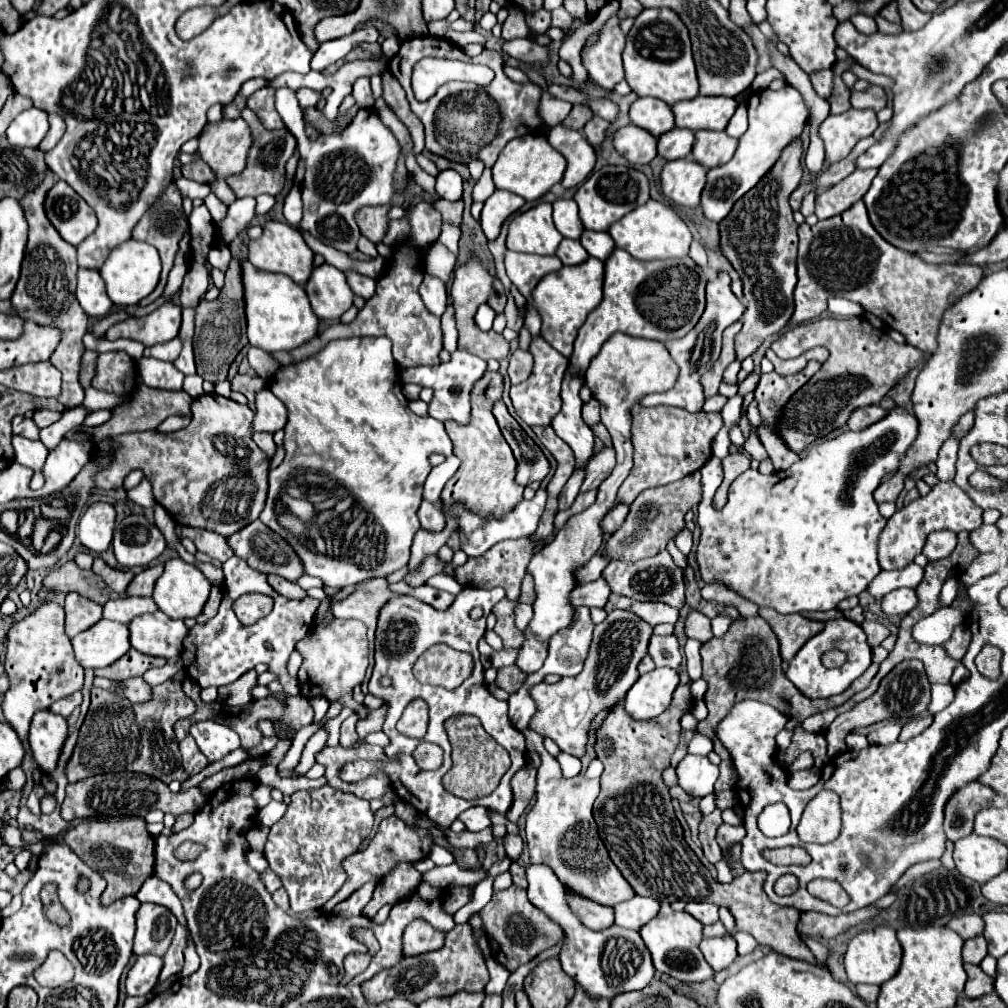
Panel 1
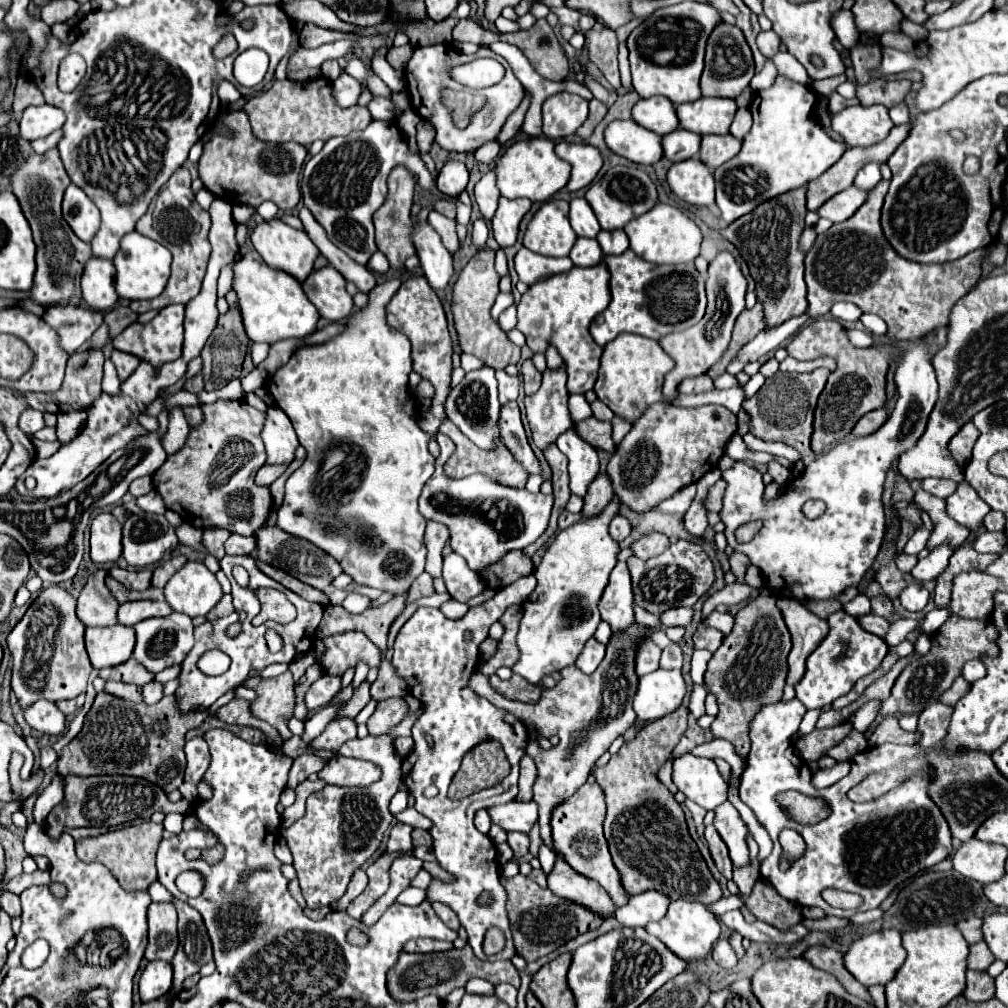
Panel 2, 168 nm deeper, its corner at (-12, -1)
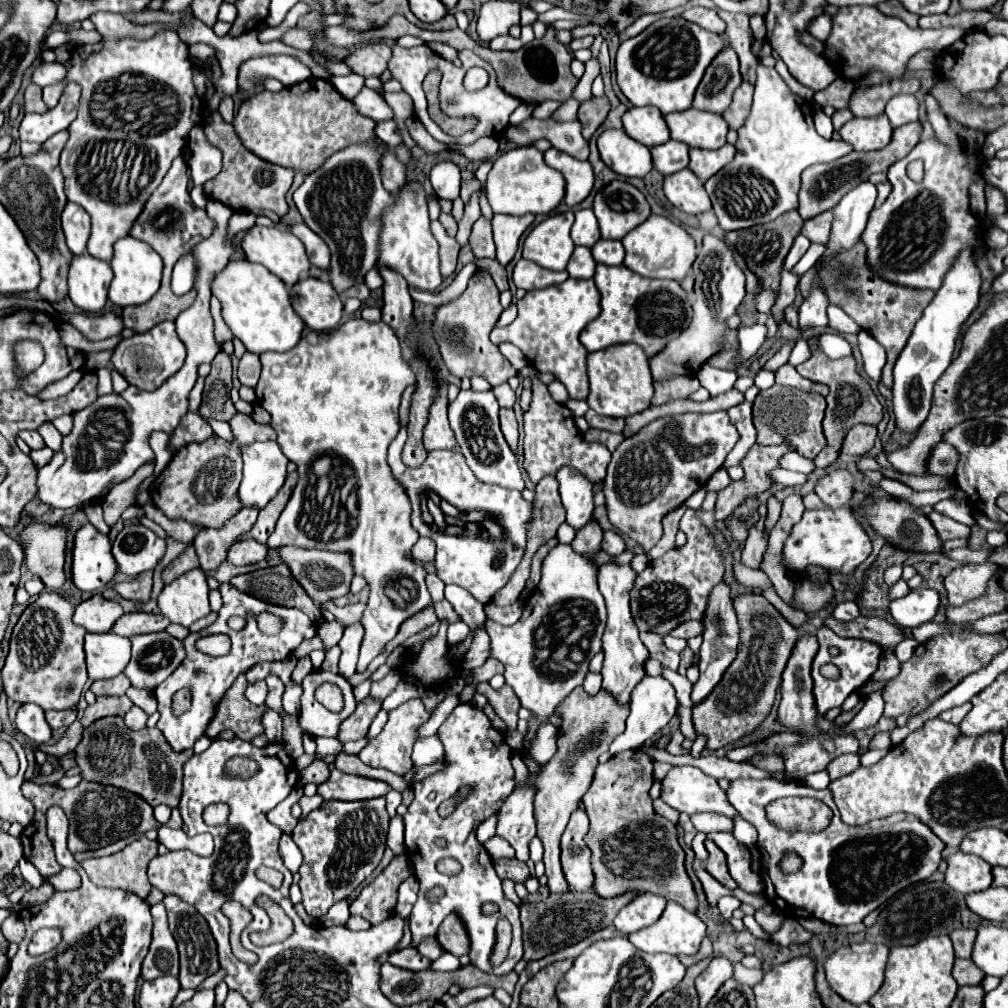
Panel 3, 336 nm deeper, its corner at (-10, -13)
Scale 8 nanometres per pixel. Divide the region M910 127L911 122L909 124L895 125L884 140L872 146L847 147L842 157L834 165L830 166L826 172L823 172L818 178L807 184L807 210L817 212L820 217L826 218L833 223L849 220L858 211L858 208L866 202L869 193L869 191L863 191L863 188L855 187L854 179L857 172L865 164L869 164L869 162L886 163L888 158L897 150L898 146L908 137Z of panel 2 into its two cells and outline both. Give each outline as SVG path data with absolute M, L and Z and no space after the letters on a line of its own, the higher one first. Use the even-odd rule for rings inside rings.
M909 122L909 124L895 125L892 127L892 130L890 130L890 133L886 135L884 140L877 144L873 144L872 146L847 147L847 150L844 151L842 157L840 157L834 165L830 166L826 172L823 172L818 178L807 184L807 210L817 212L824 202L827 202L832 196L851 186L851 184L854 183L857 172L862 169L865 164L869 164L869 162L886 163L888 158L897 150L898 146L908 137L910 127L911 122Z
M852 183L851 186L824 202L817 213L833 223L844 222L844 220L849 220L866 202L868 193L869 191L863 191L863 188L855 187Z

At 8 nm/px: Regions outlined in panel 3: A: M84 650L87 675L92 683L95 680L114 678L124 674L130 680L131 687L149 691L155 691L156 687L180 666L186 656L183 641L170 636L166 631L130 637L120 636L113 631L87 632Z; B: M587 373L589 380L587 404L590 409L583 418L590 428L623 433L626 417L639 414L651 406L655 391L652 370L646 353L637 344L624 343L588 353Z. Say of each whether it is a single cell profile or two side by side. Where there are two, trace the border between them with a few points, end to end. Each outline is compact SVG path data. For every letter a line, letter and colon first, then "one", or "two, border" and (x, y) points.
A: two, border (129, 637), (130, 657), (123, 669), (123, 673)
B: two, border (590, 409), (600, 415), (624, 419)

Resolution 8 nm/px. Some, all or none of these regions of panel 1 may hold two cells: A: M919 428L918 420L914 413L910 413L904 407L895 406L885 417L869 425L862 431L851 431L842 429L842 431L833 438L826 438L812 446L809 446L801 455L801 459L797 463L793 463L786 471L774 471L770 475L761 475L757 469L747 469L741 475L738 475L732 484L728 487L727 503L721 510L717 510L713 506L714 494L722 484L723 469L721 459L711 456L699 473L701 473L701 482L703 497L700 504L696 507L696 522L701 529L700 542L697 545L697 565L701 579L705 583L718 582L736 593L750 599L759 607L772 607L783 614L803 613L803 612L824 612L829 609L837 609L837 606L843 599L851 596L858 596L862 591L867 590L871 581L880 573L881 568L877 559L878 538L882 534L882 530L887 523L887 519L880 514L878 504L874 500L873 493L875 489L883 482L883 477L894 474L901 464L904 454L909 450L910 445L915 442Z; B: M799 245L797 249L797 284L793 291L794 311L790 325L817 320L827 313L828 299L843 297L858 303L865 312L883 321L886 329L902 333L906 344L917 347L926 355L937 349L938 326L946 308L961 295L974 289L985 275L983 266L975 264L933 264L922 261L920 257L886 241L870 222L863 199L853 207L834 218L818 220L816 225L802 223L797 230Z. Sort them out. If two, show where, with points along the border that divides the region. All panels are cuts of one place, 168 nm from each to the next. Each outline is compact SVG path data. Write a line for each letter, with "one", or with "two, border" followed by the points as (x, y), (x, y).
A: one
B: one

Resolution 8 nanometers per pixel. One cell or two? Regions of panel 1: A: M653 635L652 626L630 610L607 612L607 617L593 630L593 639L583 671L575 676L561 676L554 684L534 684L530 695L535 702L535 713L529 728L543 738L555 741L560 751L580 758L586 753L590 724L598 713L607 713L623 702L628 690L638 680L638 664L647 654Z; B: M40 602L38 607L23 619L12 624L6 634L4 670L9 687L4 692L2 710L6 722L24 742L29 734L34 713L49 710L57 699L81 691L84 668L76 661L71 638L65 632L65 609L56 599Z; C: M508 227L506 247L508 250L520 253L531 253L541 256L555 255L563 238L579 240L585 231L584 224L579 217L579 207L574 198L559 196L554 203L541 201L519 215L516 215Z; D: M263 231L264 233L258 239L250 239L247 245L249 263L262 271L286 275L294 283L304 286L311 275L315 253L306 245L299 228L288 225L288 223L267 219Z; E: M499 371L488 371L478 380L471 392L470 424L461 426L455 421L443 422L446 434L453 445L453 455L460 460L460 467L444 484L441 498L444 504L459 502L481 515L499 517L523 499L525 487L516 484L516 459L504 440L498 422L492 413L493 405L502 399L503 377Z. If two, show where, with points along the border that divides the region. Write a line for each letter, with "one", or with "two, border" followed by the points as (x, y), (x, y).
A: one
B: one
C: two, border (553, 204), (552, 222), (563, 237)
D: one
E: one

